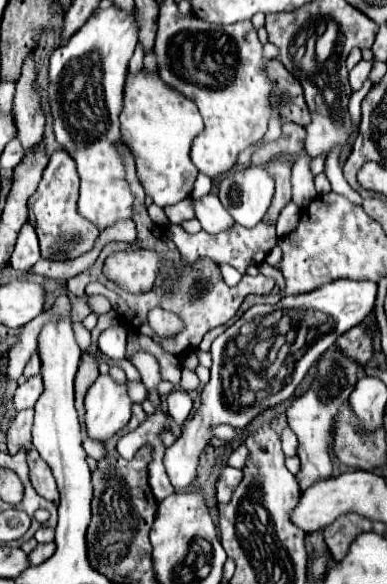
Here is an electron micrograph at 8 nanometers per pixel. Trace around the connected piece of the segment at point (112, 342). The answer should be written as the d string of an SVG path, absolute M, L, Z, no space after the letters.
M112 325L106 331L102 331L98 339L98 347L102 353L106 353L112 359L124 359L126 349L126 329L122 325Z

